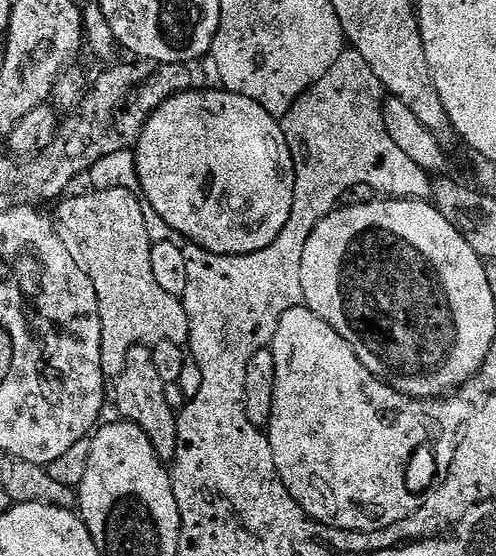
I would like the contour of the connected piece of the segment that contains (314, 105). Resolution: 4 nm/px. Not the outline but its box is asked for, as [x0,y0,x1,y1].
[282,48,433,243]

